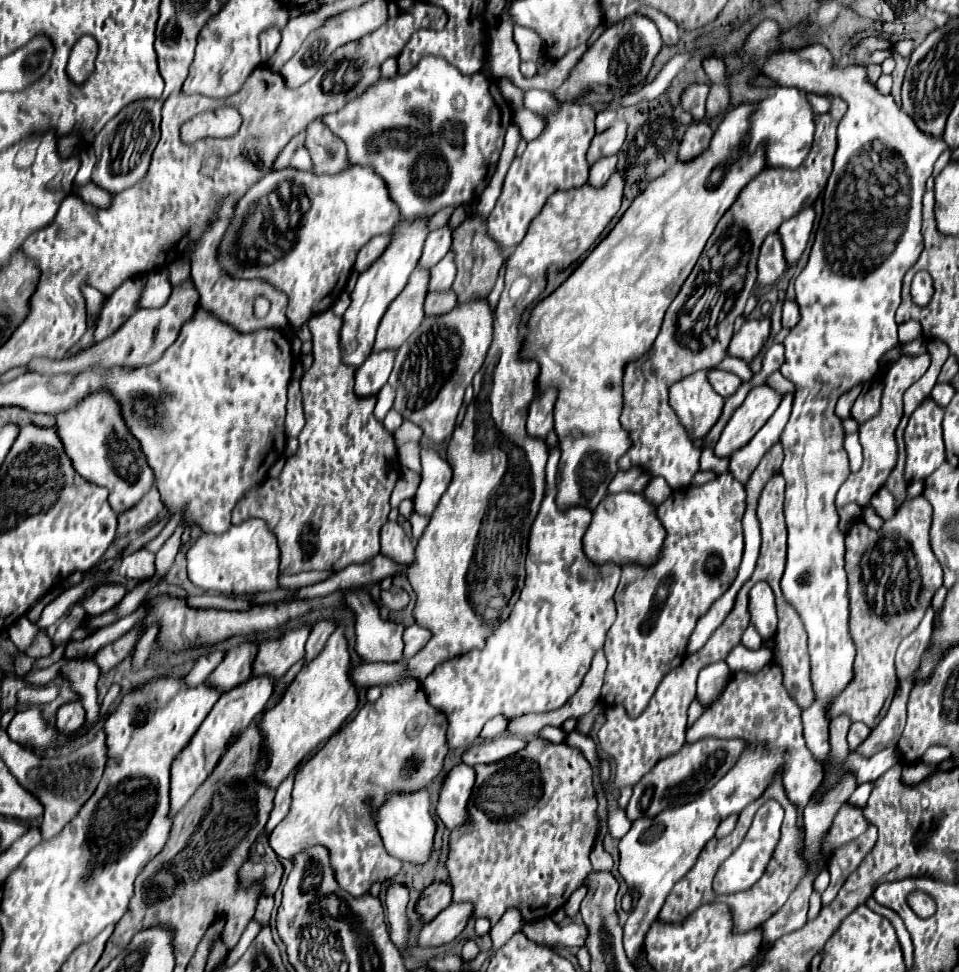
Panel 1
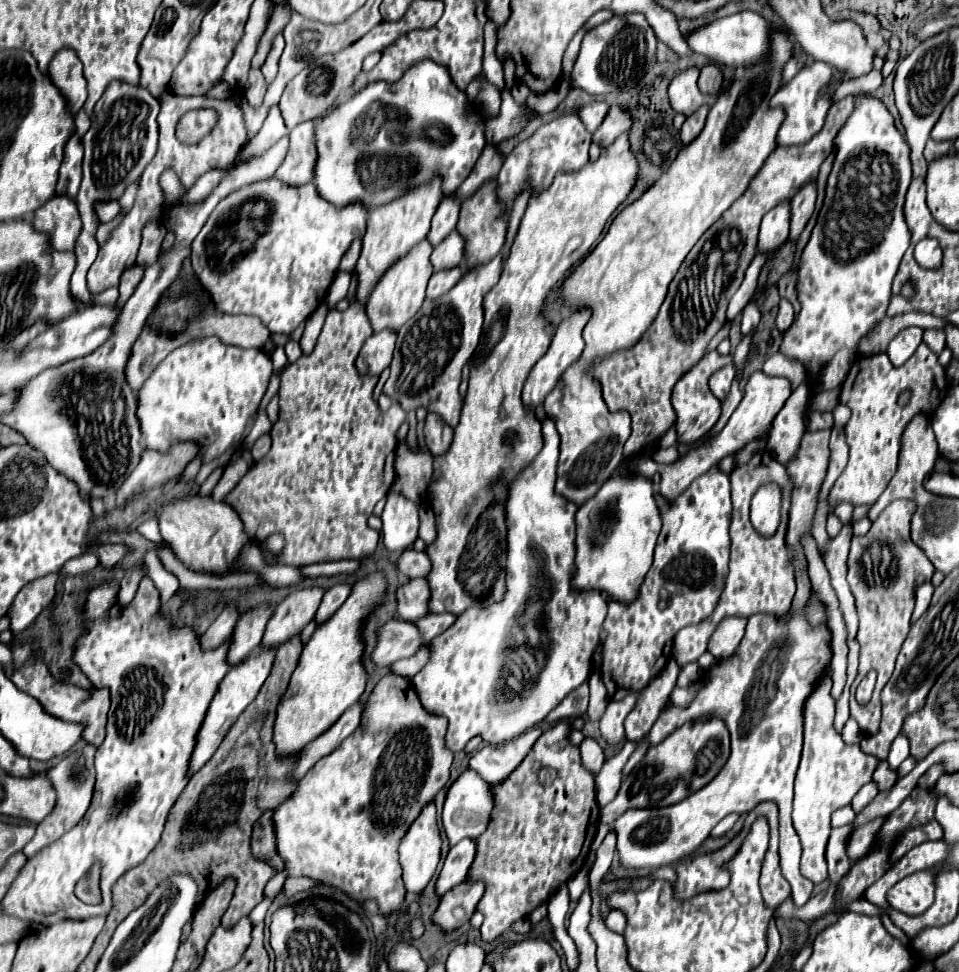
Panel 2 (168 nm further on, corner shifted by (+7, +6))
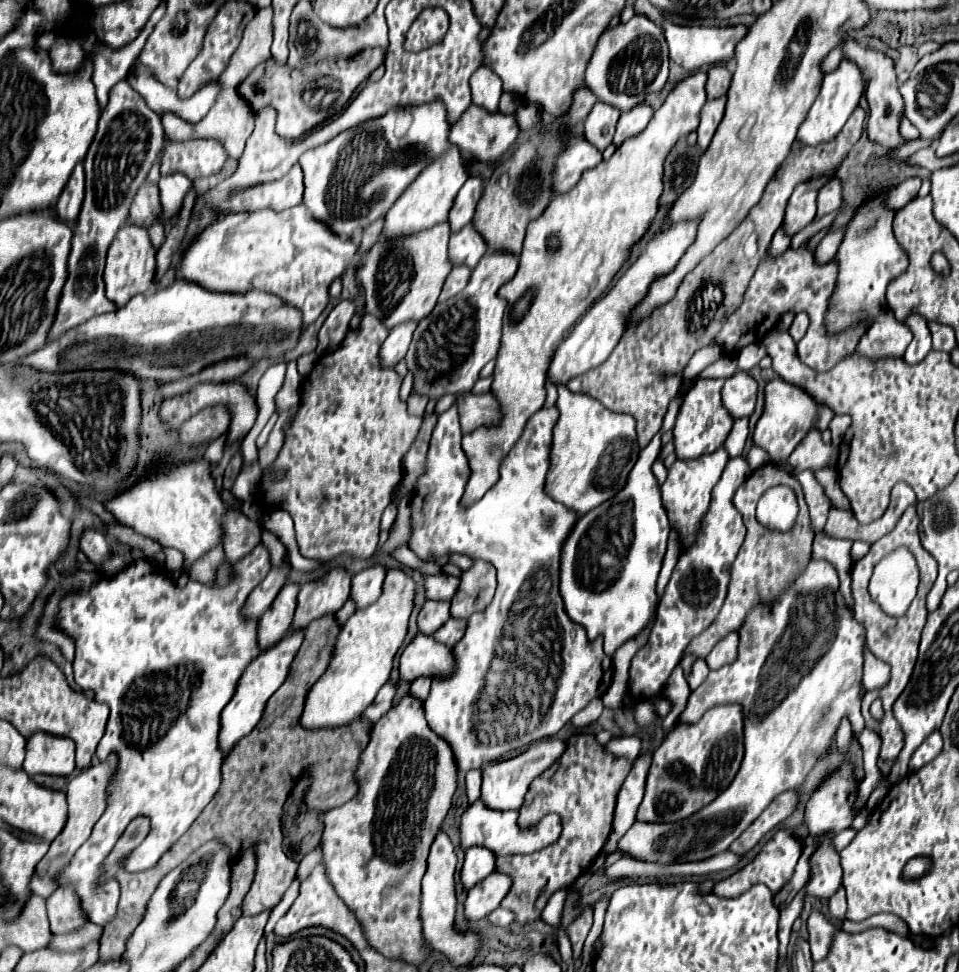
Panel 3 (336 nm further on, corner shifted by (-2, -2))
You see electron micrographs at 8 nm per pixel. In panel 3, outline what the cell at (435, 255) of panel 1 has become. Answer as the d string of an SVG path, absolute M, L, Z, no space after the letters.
M469 177L467 183L461 187L461 191L455 197L455 203L449 213L451 231L459 231L465 227L475 213L475 205L483 193L483 179L481 177Z

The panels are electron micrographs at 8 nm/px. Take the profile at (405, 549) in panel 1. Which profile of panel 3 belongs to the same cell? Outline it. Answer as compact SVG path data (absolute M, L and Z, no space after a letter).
M425 575L425 589L427 599L435 601L451 601L451 597L457 593L459 579L451 575Z

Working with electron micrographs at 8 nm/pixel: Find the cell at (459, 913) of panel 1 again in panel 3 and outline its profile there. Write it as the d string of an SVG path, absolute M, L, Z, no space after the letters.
M491 873L485 881L477 883L473 889L469 889L467 901L465 901L465 915L471 921L487 917L493 909L499 907L503 897L509 893L513 885L511 875L505 873Z

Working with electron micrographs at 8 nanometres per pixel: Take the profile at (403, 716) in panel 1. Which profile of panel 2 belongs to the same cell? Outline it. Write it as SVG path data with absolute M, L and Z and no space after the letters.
M384 675L364 703L358 729L346 737L336 751L324 755L298 781L300 787L274 809L276 851L284 859L288 875L310 877L324 885L332 885L360 903L376 899L380 903L380 913L400 909L406 889L396 847L408 829L408 823L420 813L420 807L432 801L450 779L452 751L444 745L446 723L444 717L432 715L422 707L410 679Z

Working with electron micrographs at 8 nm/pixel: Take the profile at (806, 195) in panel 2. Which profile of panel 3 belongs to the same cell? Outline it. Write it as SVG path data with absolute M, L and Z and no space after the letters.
M833 177L821 191L817 197L817 217L823 217L827 213L833 213L835 209L839 209L843 203L841 197L841 181L837 177Z

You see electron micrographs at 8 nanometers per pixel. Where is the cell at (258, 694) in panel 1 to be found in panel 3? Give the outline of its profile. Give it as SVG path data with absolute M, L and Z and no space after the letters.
M303 631L287 633L279 643L275 643L273 647L261 651L261 655L257 659L253 659L253 663L245 669L245 673L239 679L239 685L237 685L237 691L235 691L233 699L229 701L229 705L225 707L225 711L221 715L221 747L225 747L225 755L231 751L231 747L241 737L249 735L253 731L253 727L259 723L267 699L285 681L285 677L289 673L289 667L291 667L291 661L295 659L301 643L303 643Z

